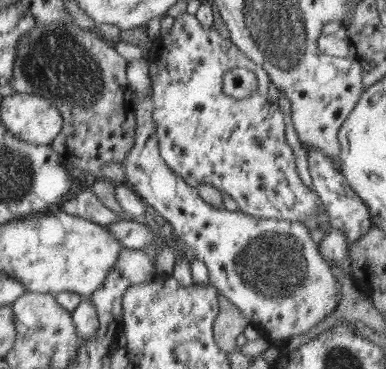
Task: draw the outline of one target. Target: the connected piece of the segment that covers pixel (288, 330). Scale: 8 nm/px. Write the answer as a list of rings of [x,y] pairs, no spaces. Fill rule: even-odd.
[[[149,87],[147,93],[143,97],[134,98],[134,105],[136,107],[134,113],[136,115],[137,128],[135,131],[135,142],[132,149],[128,152],[128,155],[120,162],[124,163],[124,169],[127,175],[127,181],[132,183],[137,194],[144,199],[145,203],[149,203],[152,208],[158,211],[159,215],[164,217],[170,225],[173,227],[173,237],[184,247],[187,248],[196,259],[204,261],[207,264],[209,271],[209,282],[216,287],[219,291],[219,295],[224,298],[228,298],[230,303],[237,306],[246,318],[250,319],[250,324],[256,327],[260,333],[270,340],[270,346],[280,346],[283,348],[293,336],[303,335],[312,329],[312,327],[318,325],[320,321],[326,319],[328,315],[334,313],[337,308],[338,300],[340,298],[340,283],[336,280],[334,273],[331,271],[331,265],[326,261],[325,257],[321,254],[317,245],[314,243],[310,236],[309,223],[303,223],[288,220],[266,220],[263,218],[257,218],[240,210],[228,211],[226,208],[215,207],[208,204],[200,198],[198,195],[198,189],[188,185],[178,174],[175,174],[165,161],[162,159],[158,148],[158,138],[156,135],[156,126],[154,125],[154,109],[153,109],[153,97],[151,97],[152,89]]]

